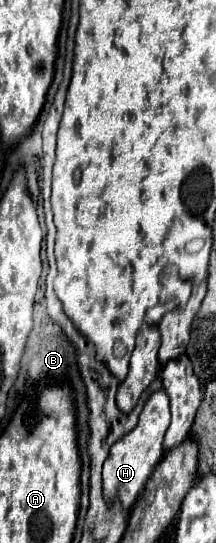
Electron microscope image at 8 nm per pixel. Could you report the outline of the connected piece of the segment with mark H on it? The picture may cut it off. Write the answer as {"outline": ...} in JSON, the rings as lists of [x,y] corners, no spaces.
{"outline":[[[160,389],[160,391],[152,393],[150,399],[146,401],[146,405],[140,413],[138,425],[112,445],[110,455],[108,455],[104,469],[102,469],[104,501],[112,503],[118,499],[122,503],[124,511],[132,509],[138,495],[144,491],[148,477],[152,475],[154,467],[160,463],[160,459],[164,455],[162,439],[164,439],[164,433],[168,429],[168,421],[170,421],[170,405],[168,405],[168,397],[166,397],[164,389]]]}

